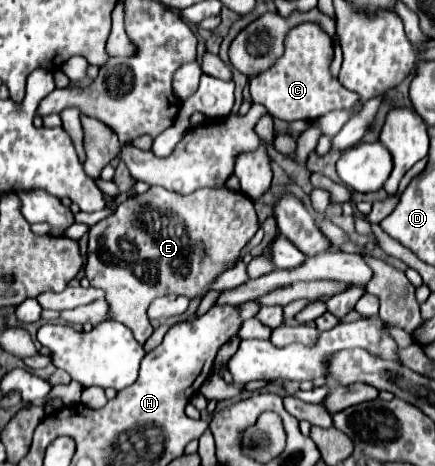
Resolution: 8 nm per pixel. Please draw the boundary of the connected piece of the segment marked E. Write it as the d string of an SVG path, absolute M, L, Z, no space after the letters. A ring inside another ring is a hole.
M150 186L144 194L134 194L118 206L118 210L90 226L88 232L88 254L86 254L86 278L94 288L106 292L106 302L110 304L112 318L128 326L138 342L146 342L154 328L148 320L148 306L168 294L182 294L186 298L204 296L210 290L210 284L226 270L238 264L242 248L252 240L258 230L258 218L254 204L248 196L234 190L212 190L202 188L188 196L170 192L160 186Z

